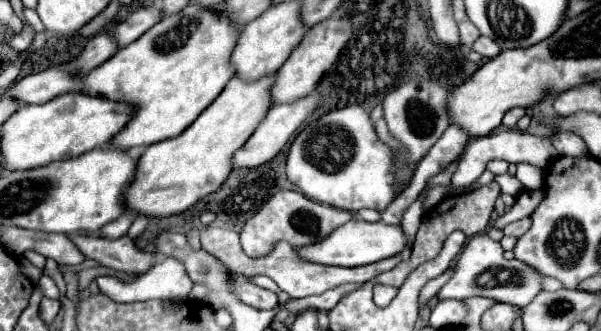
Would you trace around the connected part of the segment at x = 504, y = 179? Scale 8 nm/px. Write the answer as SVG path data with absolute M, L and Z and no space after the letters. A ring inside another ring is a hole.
M502 173L502 175L496 175L494 177L494 181L500 185L500 189L502 189L502 193L508 193L508 195L518 195L518 193L522 193L522 185L520 185L520 181L516 179L516 177L512 177L510 173Z

